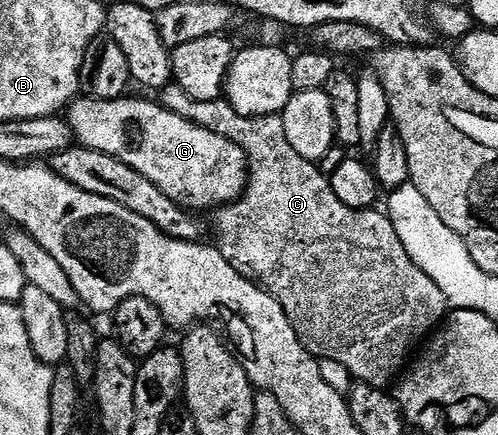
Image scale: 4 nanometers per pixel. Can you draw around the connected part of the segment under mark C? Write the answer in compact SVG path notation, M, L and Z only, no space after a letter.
M175 83L163 90L162 103L196 125L230 139L248 156L250 176L243 197L230 205L219 206L211 214L210 233L216 236L215 244L226 263L268 290L284 308L298 339L313 357L342 363L357 382L365 385L379 389L391 386L401 376L412 345L419 346L443 322L450 306L438 283L410 259L387 212L380 210L379 213L376 207L351 209L342 203L331 190L329 174L323 173L317 162L302 159L290 147L283 116L238 115L227 100L202 103L190 99Z

